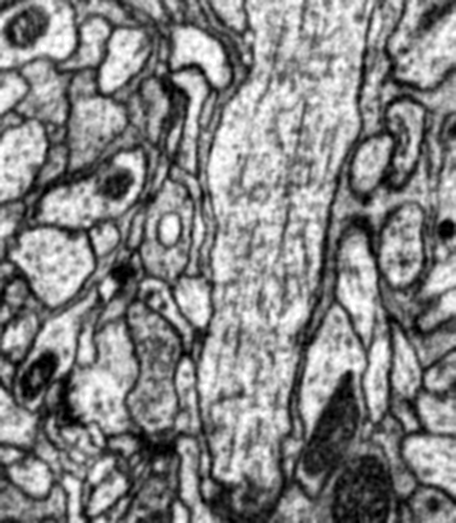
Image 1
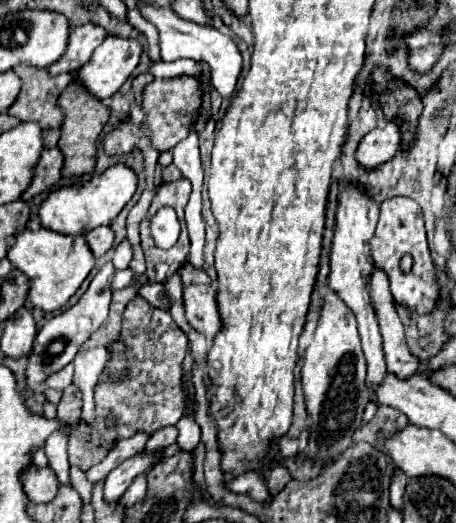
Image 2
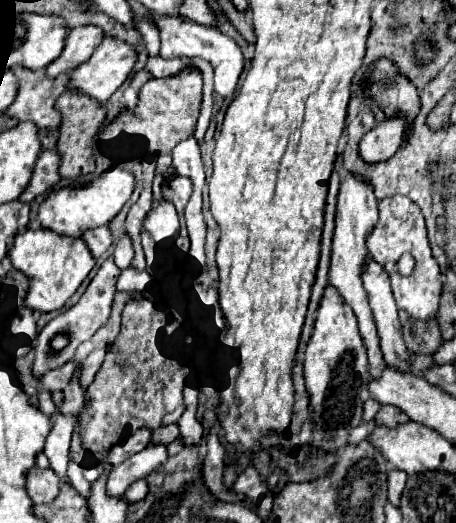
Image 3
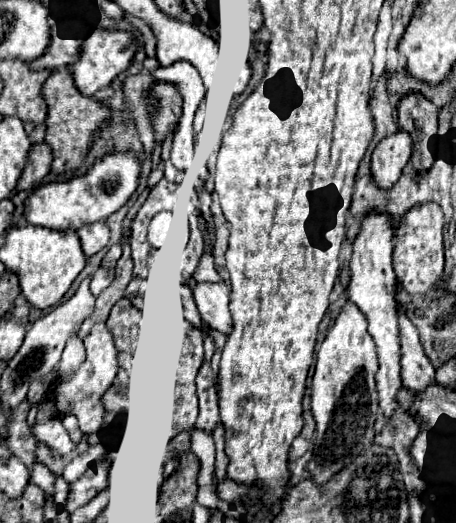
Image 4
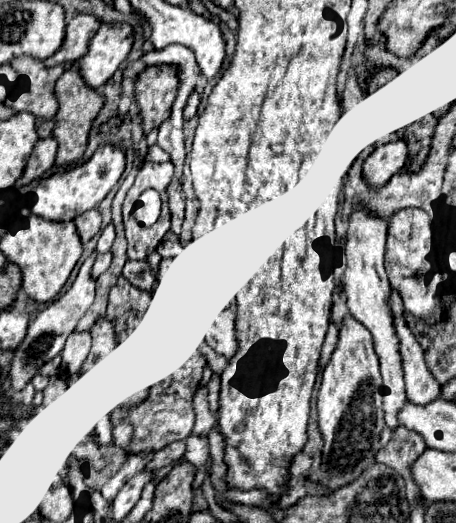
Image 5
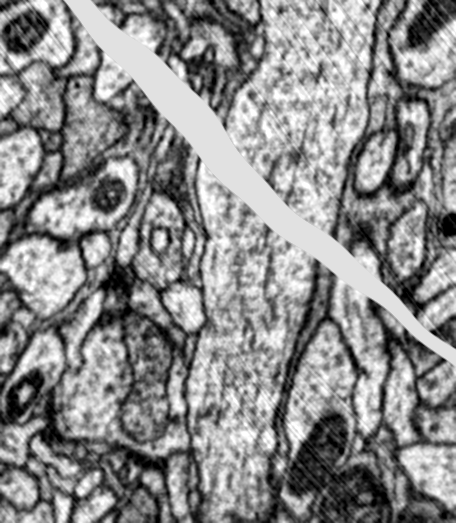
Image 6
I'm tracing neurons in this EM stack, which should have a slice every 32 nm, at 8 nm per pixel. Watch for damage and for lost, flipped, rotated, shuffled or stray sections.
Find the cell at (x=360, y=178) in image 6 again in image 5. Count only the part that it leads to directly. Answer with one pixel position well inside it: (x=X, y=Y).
(x=390, y=158)

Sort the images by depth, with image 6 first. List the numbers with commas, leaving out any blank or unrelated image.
6, 1, 4, 5, 2, 3

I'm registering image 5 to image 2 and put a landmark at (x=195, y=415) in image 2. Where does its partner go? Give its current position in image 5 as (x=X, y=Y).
(x=207, y=429)

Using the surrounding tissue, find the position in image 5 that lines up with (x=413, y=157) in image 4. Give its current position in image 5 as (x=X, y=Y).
(x=404, y=166)

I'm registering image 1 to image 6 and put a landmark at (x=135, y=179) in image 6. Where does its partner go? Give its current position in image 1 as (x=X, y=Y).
(x=146, y=166)

